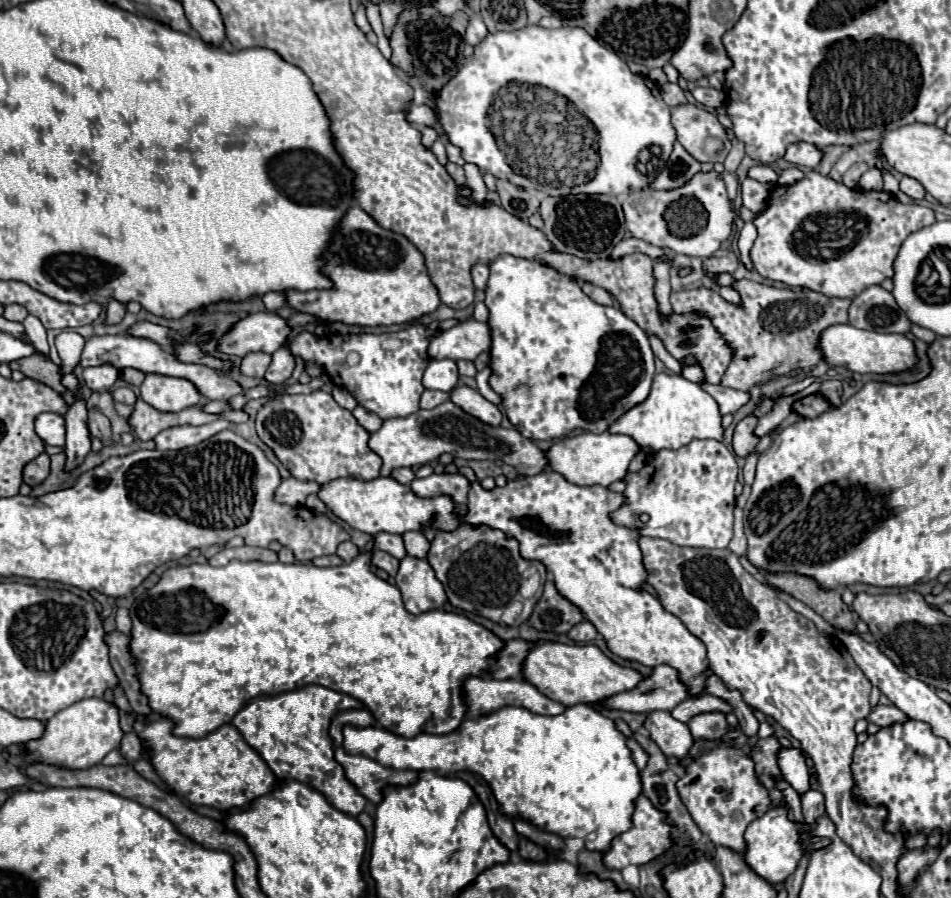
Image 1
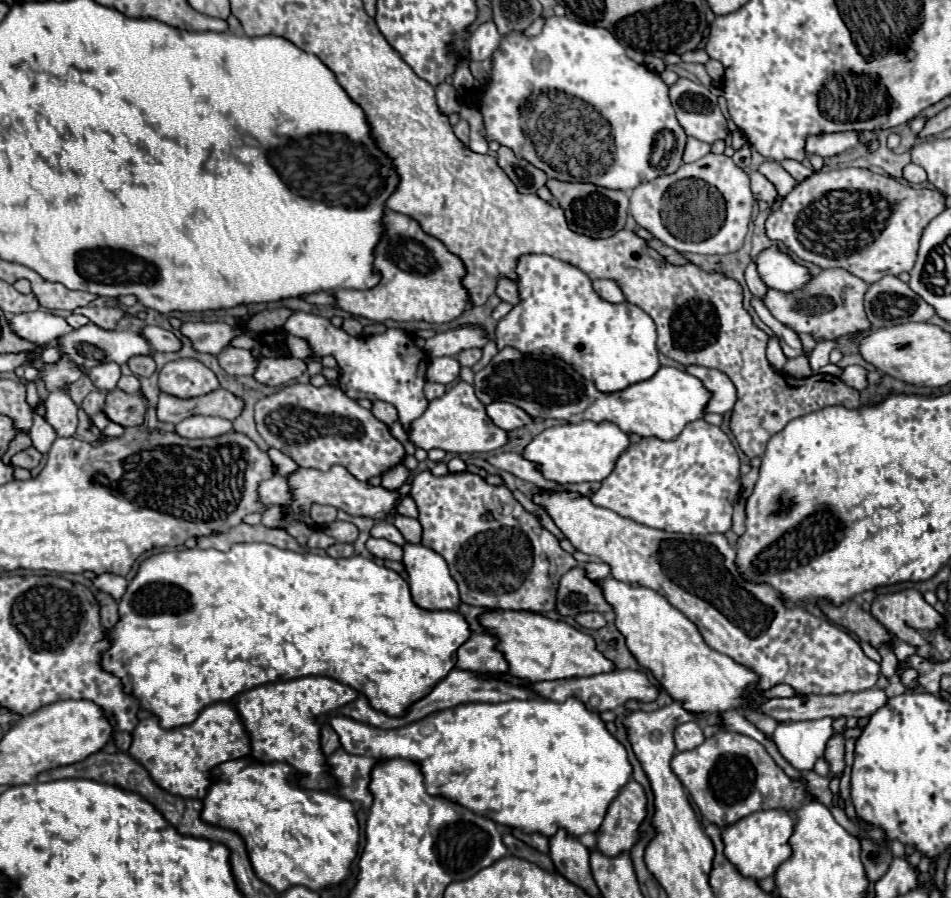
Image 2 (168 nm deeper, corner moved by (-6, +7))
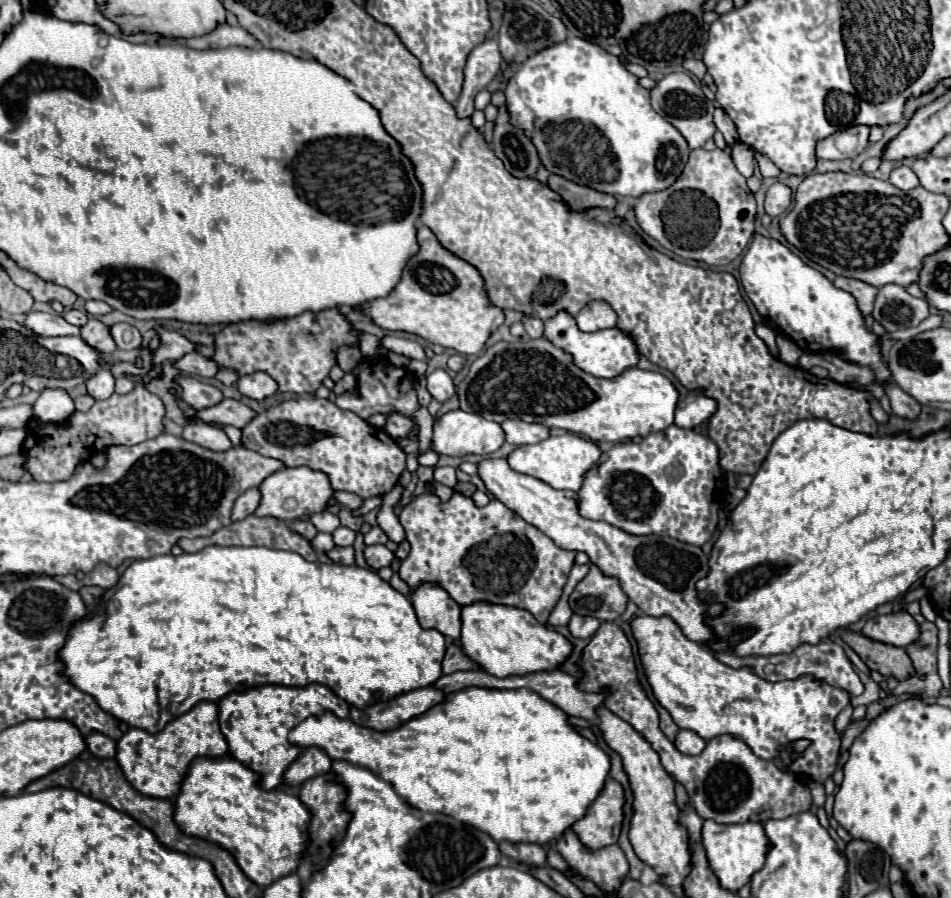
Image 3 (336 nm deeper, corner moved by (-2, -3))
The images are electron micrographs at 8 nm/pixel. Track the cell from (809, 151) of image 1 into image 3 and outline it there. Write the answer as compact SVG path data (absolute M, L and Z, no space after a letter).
M851 126L817 142L817 158L845 160L861 154L869 144L869 126Z

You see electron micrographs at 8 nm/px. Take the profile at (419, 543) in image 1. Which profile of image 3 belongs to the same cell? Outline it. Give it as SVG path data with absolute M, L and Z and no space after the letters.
M397 484L391 492L387 492L383 496L383 502L381 502L381 508L377 514L377 526L397 544L405 538L405 530L395 512L395 504L401 500L401 494L403 494L403 486Z

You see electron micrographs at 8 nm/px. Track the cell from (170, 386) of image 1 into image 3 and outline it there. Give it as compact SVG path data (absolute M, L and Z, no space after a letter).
M179 376L179 384L181 384L181 398L191 404L195 410L203 410L209 406L215 406L223 400L221 390L217 390L215 386L203 384L195 378L187 378L187 376Z

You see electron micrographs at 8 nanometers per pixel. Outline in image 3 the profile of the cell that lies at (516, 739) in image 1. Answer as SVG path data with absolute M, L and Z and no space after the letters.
M471 686L469 690L459 690L457 694L447 694L443 702L439 702L437 706L431 706L427 712L403 722L399 728L389 730L389 732L377 732L377 730L369 730L365 726L355 724L349 718L337 718L333 712L323 712L319 716L309 716L307 720L303 720L301 724L297 724L291 732L289 732L289 742L297 748L309 748L309 746L317 746L321 748L331 760L345 760L357 766L363 766L367 770L371 770L373 774L377 774L381 780L389 782L393 786L393 790L405 798L405 802L409 802L409 806L421 810L421 812L441 812L447 816L453 816L459 822L465 822L485 834L489 834L495 842L507 840L513 844L519 842L533 842L539 846L549 846L553 844L567 828L571 828L571 824L579 818L585 816L587 808L591 806L591 802L599 796L599 792L603 790L605 778L609 774L609 756L593 742L589 742L587 738L579 736L571 724L567 722L567 714L557 708L555 704L543 700L539 694L533 694L531 690L485 690L485 688L477 688Z

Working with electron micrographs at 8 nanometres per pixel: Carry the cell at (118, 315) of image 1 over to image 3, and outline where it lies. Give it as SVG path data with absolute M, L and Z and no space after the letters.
M89 318L87 324L81 326L81 338L103 356L111 356L117 350L115 342L109 334L109 328L103 322L99 322L97 318Z

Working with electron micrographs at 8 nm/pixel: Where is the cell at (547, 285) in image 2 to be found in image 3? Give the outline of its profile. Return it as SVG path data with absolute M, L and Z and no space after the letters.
M559 312L555 318L545 322L545 338L551 340L555 346L563 348L565 352L573 354L573 360L581 370L585 370L593 376L599 376L599 378L615 378L625 368L637 366L637 358L639 358L637 346L627 334L623 334L617 328L599 330L599 332L591 332L591 334L581 332L575 324L575 318L565 312Z

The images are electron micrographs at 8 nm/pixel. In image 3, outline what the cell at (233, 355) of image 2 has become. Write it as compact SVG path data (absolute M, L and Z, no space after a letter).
M193 352L193 354L185 354L185 358L175 360L173 366L175 366L177 370L181 370L183 374L187 374L187 376L195 376L195 378L197 378L197 376L213 378L215 372L219 370L217 364L215 364L211 358L205 358L205 356L201 356L201 354L197 354L197 352Z

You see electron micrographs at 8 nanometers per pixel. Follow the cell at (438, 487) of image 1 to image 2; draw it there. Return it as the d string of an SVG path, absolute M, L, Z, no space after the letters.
M423 470L413 478L409 496L419 508L419 522L423 526L421 544L445 558L451 576L459 586L461 602L489 610L543 610L543 614L555 608L557 582L567 570L577 566L577 560L565 552L559 546L559 540L515 500L509 488L491 486L471 472L433 476L431 470Z

